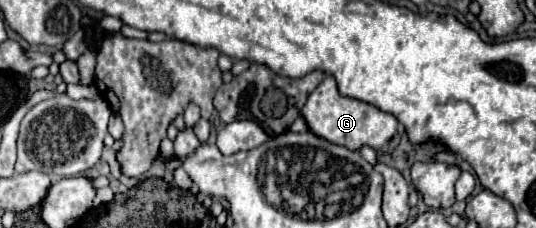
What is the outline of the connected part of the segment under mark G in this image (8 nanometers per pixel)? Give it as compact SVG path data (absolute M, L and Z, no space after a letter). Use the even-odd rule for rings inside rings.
M326 75L324 81L316 87L316 91L310 93L306 105L300 109L300 115L304 117L308 129L314 135L318 135L330 143L344 145L352 151L358 151L364 145L378 151L384 145L388 145L388 141L396 135L396 129L398 129L398 119L394 115L384 113L370 103L340 95L336 89L336 81L330 75Z

